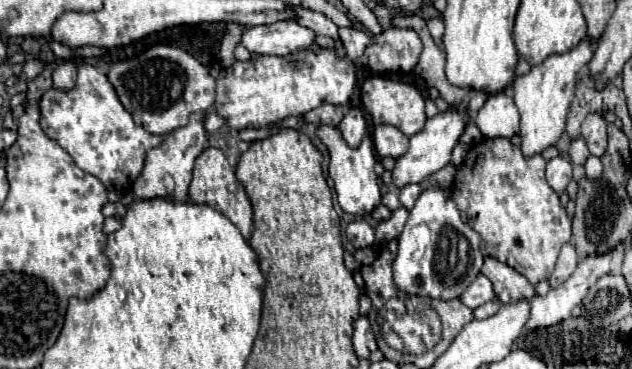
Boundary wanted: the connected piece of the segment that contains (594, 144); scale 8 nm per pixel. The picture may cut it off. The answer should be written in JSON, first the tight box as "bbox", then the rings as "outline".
{"bbox":[581,113,607,157],"outline":[[[589,113],[583,121],[581,135],[589,145],[591,155],[601,157],[607,149],[607,121],[603,119],[601,113]]]}

